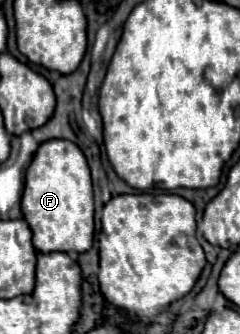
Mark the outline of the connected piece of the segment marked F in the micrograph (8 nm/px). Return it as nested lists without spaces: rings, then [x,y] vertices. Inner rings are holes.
[[[50,139],[40,143],[24,181],[22,195],[24,219],[32,229],[36,251],[76,251],[84,253],[94,241],[94,193],[90,167],[80,147],[68,139]]]

